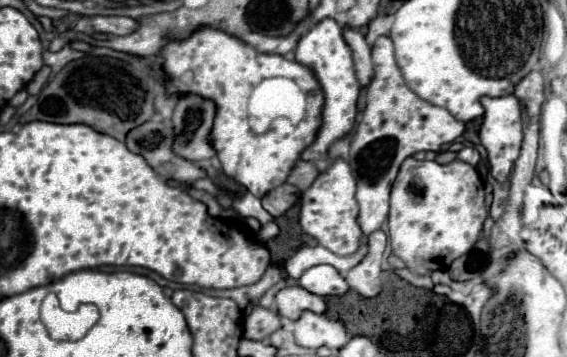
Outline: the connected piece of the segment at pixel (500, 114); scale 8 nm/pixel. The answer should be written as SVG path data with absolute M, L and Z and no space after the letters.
M503 95L503 97L481 97L481 105L485 109L483 123L479 129L481 145L487 149L487 163L489 173L495 181L505 183L517 157L521 151L523 141L523 123L521 123L521 105L515 95Z

